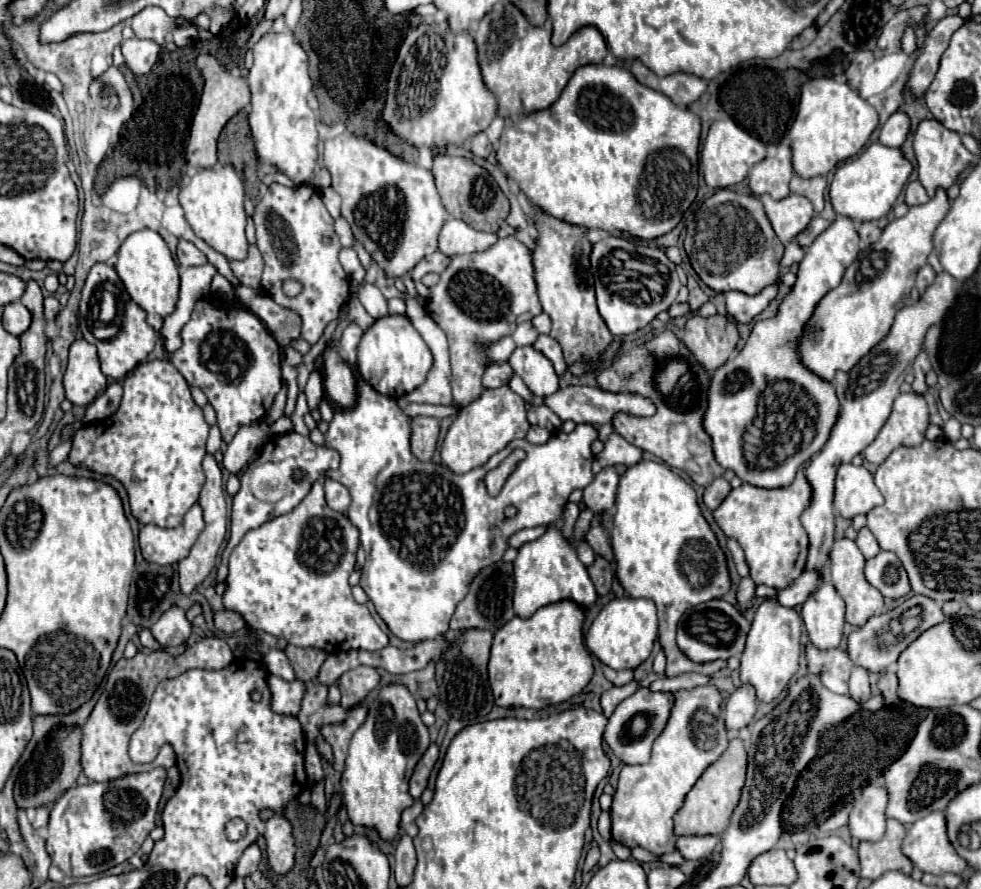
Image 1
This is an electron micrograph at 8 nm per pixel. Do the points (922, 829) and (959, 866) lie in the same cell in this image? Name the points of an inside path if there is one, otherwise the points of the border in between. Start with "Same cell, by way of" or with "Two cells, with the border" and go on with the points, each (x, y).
Same cell, by way of (949, 860)

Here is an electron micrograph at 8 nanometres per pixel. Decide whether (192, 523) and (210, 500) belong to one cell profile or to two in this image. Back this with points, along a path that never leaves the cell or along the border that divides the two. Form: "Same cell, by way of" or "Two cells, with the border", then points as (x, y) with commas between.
Two cells, with the border (177, 566), (183, 558), (189, 555), (191, 548), (195, 545), (201, 530), (204, 528), (202, 508), (198, 503)

